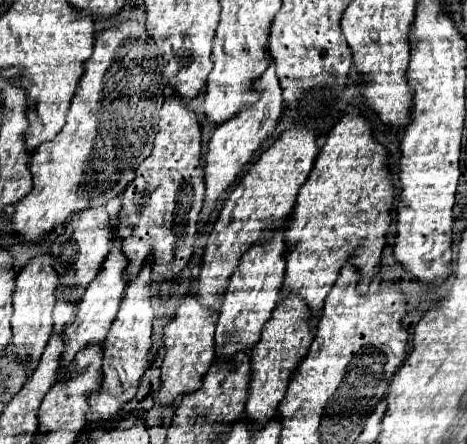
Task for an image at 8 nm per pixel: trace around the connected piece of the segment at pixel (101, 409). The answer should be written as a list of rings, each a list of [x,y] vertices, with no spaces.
[[[149,257],[139,275],[129,281],[125,297],[121,301],[121,309],[109,329],[109,335],[103,343],[103,383],[101,391],[93,393],[89,397],[91,413],[87,415],[89,423],[101,423],[107,425],[107,421],[115,419],[121,405],[131,401],[135,397],[135,391],[139,387],[139,379],[149,367],[149,349],[151,349],[151,325],[153,325],[153,307],[151,297],[155,293],[155,283],[151,281],[151,269],[153,269],[153,257]]]

